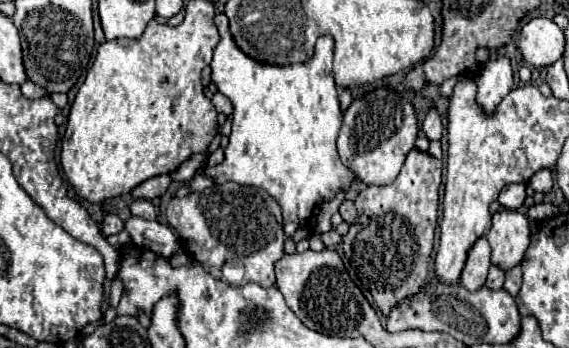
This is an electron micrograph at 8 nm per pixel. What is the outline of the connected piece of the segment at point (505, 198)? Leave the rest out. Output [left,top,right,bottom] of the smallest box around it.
[497,183,525,209]

